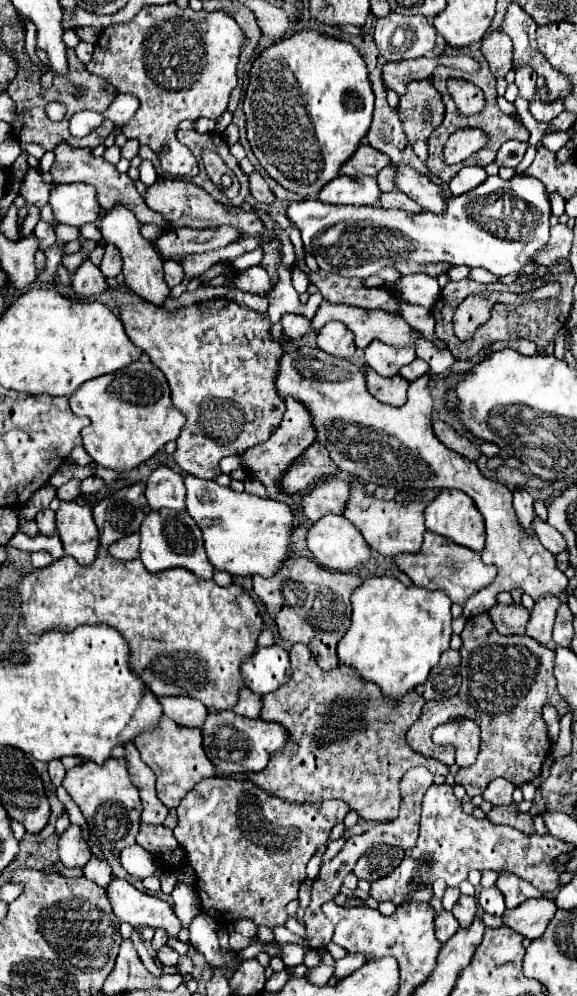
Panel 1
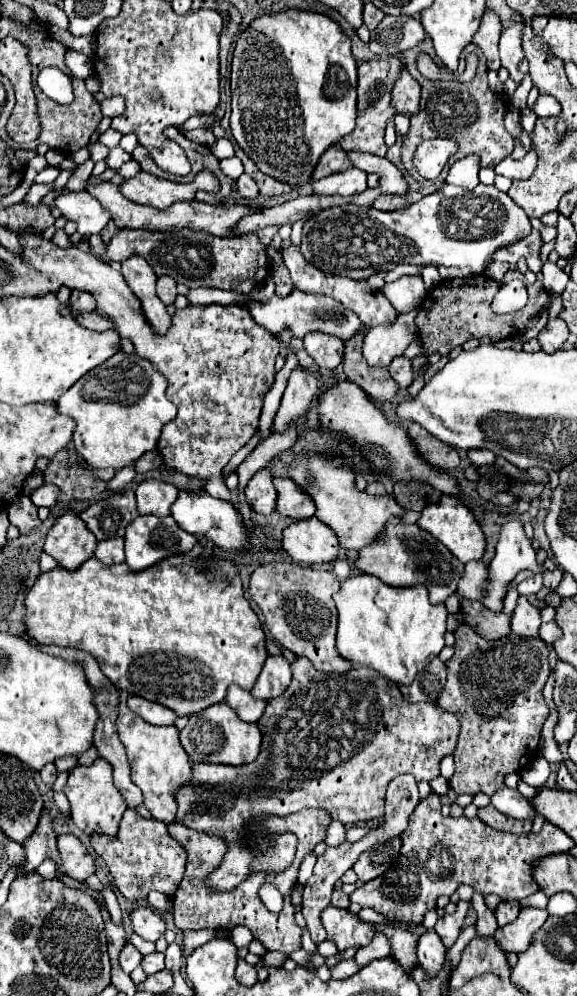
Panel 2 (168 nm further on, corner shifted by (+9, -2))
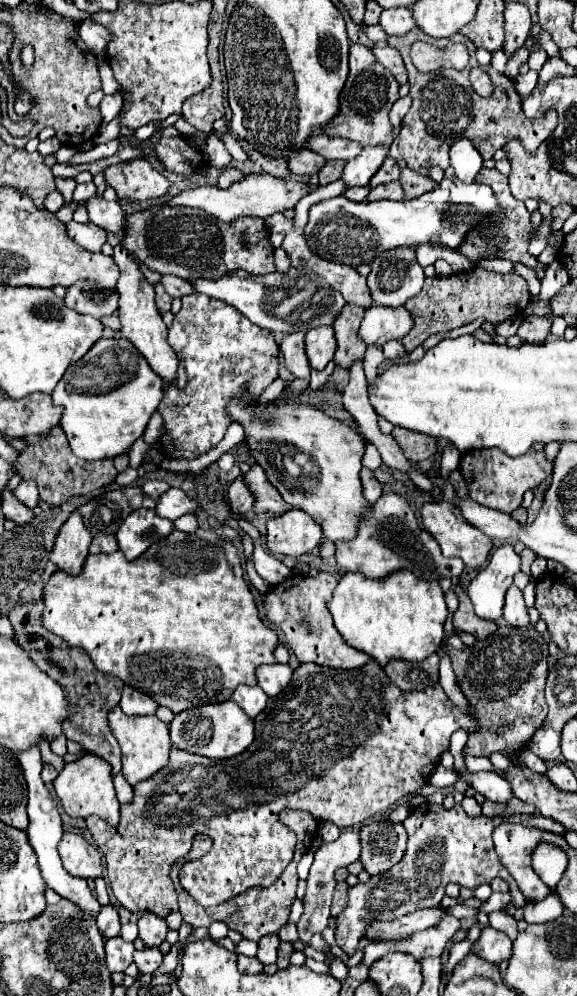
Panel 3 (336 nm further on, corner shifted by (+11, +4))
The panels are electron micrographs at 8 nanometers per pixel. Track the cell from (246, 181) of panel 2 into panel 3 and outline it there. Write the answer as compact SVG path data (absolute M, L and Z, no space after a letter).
M228 166L228 168L224 168L222 170L222 174L220 174L220 178L218 178L218 188L230 188L234 182L240 182L244 178L244 174L240 172L240 170L236 170L236 168L232 168L232 166Z

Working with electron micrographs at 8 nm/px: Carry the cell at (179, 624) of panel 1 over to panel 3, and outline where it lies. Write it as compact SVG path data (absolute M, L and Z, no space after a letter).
M174 530L168 536L164 536L164 540L158 540L156 544L152 544L152 548L148 548L148 552L144 552L144 556L136 558L134 562L128 562L122 552L88 556L80 576L70 576L70 574L66 574L62 570L52 574L52 578L44 586L44 604L46 604L44 614L42 614L44 628L48 628L56 636L64 638L68 644L84 648L100 672L114 674L114 676L122 678L128 686L152 696L152 700L156 700L158 706L166 706L174 714L178 714L182 710L188 710L188 708L194 708L194 706L218 704L218 702L230 700L232 692L236 690L236 686L240 686L240 684L256 686L256 668L260 664L276 662L274 650L278 648L278 634L276 634L276 630L268 628L258 616L258 608L256 608L254 596L252 596L250 588L248 588L248 582L242 576L242 566L240 566L240 558L238 558L236 548L232 550L232 544L228 540L222 540L212 530L196 530L192 534Z

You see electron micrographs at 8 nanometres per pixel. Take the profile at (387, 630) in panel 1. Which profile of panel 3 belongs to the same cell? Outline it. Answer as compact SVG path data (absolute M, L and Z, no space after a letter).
M396 570L384 578L366 578L362 572L346 572L334 594L332 600L328 602L328 610L334 618L334 626L338 628L338 632L344 636L344 640L368 654L370 658L378 660L382 666L390 660L390 658L402 658L402 660L424 660L430 654L434 654L440 646L440 640L444 636L444 622L448 618L448 610L446 610L446 602L444 602L444 592L440 588L440 584L434 582L426 582L422 578L416 578L416 574L412 570Z

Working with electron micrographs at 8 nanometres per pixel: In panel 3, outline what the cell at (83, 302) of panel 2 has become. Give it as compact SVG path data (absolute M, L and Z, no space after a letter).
M76 282L66 288L66 306L78 314L90 314L94 318L110 316L118 310L118 292L104 290L94 282Z

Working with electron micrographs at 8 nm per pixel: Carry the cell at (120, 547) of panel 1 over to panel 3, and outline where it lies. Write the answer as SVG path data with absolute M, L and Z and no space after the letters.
M108 534L94 536L94 540L92 540L92 544L90 544L90 554L100 554L100 552L116 552L116 550L118 550L116 536L108 536Z

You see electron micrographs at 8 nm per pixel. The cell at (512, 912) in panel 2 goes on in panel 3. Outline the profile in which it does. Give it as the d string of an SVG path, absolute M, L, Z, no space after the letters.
M492 912L492 914L488 914L488 918L490 918L490 926L494 930L500 930L510 940L516 940L516 918L514 916L508 916L506 912Z

